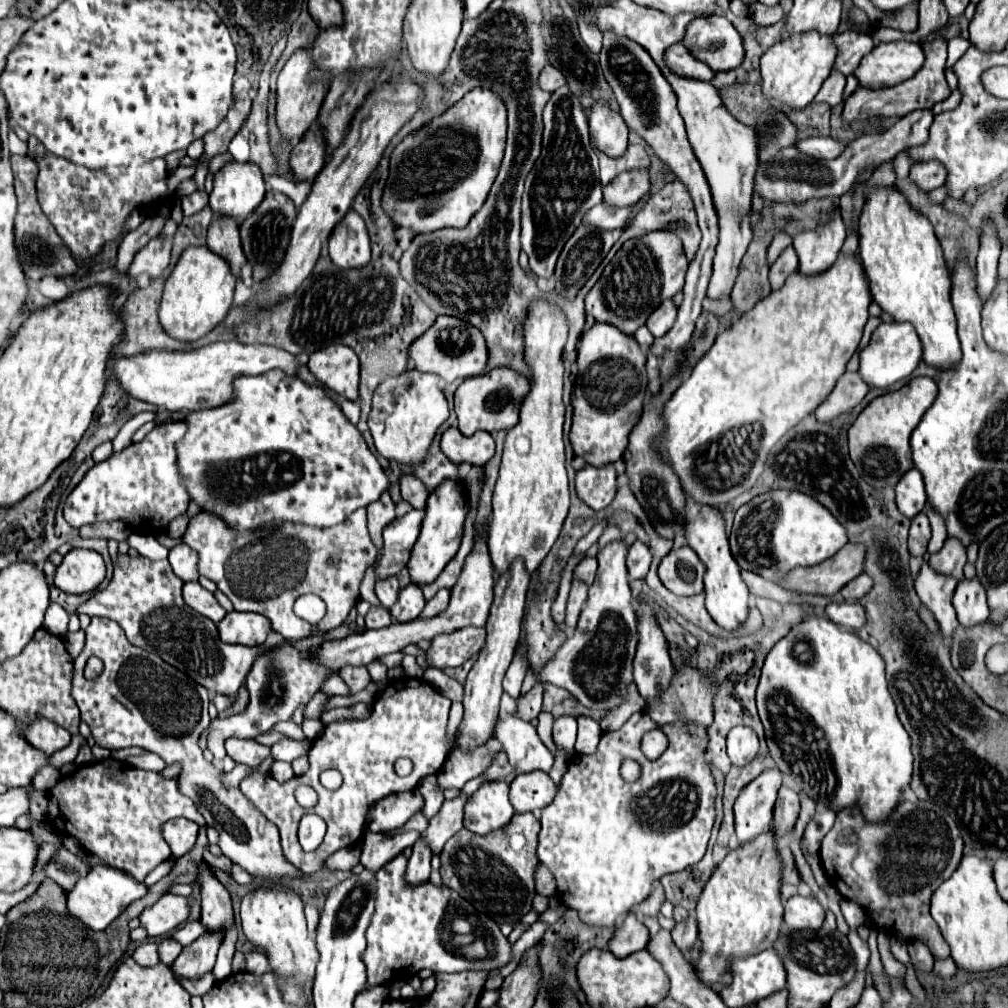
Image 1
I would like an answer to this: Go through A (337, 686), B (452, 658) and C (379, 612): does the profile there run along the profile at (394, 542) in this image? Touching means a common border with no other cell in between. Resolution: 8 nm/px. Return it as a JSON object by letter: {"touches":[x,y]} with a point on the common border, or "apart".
{"A":"apart","B":"apart","C":"apart"}

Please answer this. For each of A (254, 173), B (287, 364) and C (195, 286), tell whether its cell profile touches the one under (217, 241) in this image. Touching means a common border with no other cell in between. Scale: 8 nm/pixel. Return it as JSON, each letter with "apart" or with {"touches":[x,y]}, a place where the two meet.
{"A":{"touches":[227,217]},"B":"apart","C":{"touches":[223,260]}}

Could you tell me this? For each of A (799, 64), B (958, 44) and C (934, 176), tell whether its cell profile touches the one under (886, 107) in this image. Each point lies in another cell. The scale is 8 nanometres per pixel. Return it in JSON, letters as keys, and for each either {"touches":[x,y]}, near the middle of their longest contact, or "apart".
{"A":"apart","B":{"touches":[947,54]},"C":"apart"}

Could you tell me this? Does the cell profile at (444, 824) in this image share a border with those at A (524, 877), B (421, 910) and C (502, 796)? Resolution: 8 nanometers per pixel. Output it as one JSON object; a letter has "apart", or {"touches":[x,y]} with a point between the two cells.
{"A":{"touches":[450,838]},"B":"apart","C":{"touches":[463,810]}}

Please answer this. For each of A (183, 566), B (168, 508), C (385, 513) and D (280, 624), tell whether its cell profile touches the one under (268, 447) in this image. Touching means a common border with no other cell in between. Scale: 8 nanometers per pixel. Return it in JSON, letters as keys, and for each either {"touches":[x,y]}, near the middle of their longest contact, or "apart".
{"A":"apart","B":{"touches":[177,460]},"C":{"touches":[376,499]},"D":{"touches":[280,522]}}

